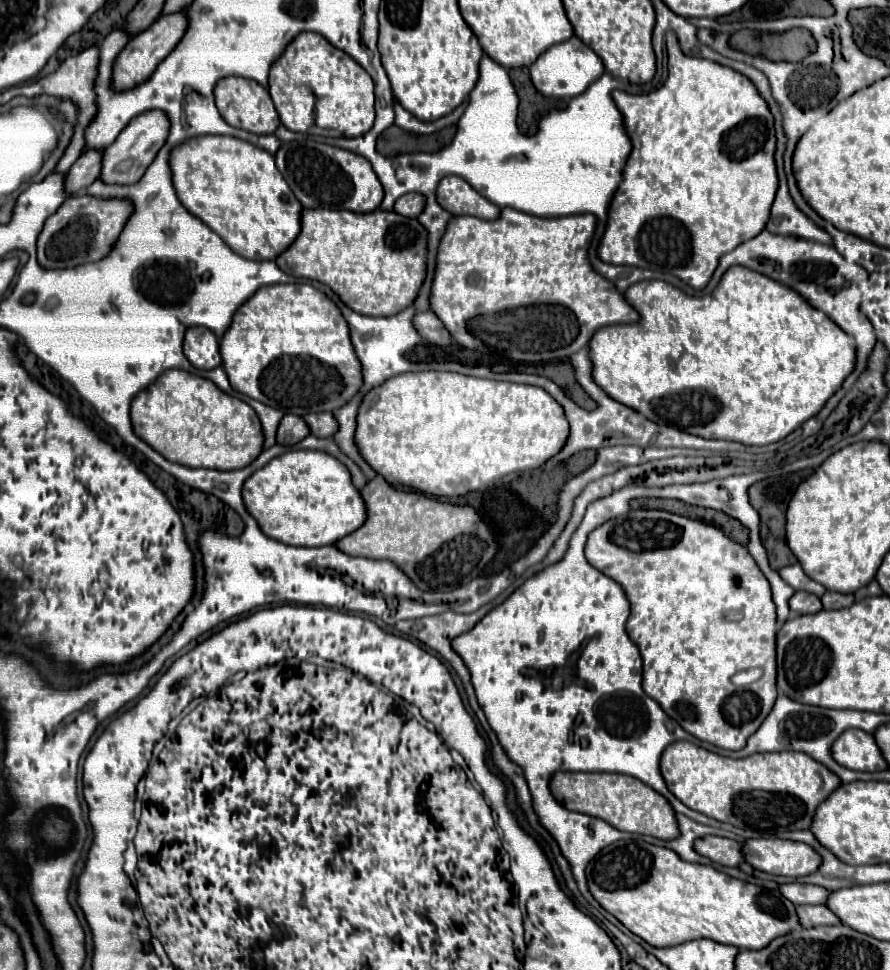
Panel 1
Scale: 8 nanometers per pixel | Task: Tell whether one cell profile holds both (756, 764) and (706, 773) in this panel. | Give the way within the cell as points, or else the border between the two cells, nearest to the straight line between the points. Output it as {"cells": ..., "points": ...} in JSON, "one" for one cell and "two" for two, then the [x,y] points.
{"cells":"one","points":[[731,768],[709,776]]}

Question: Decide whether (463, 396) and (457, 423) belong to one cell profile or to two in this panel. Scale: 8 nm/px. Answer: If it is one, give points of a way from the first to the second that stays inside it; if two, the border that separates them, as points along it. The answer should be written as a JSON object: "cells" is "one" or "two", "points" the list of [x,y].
{"cells":"one","points":[[458,410]]}

